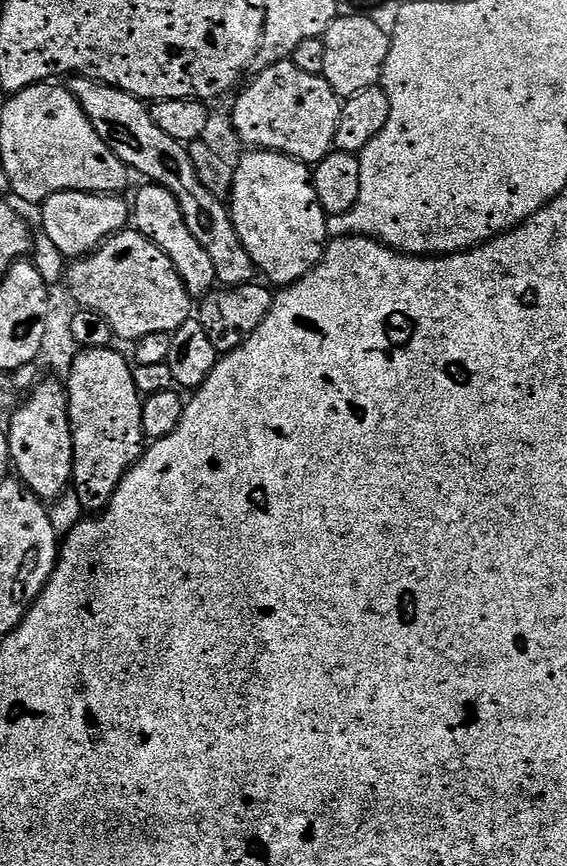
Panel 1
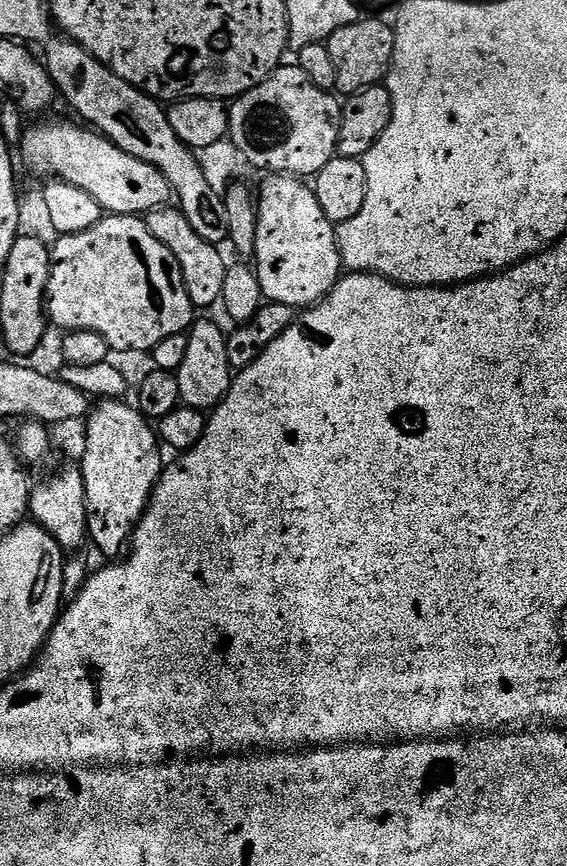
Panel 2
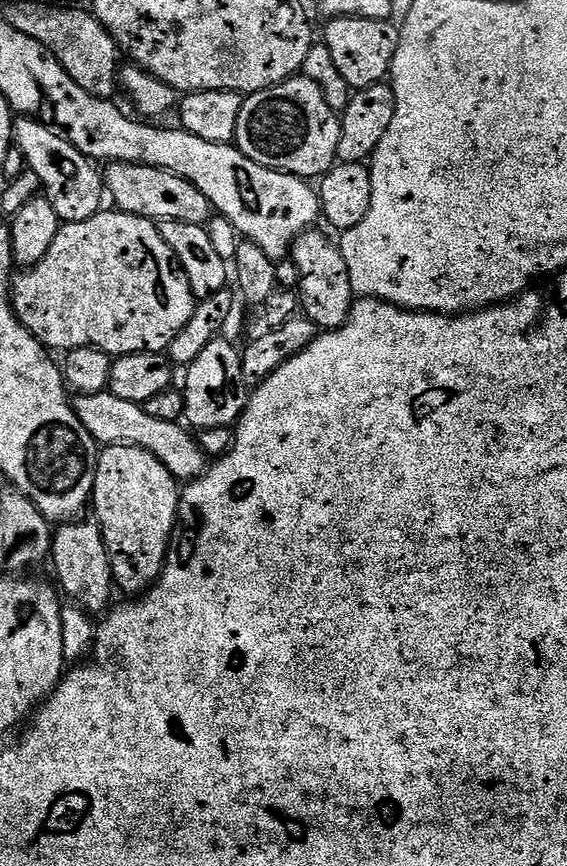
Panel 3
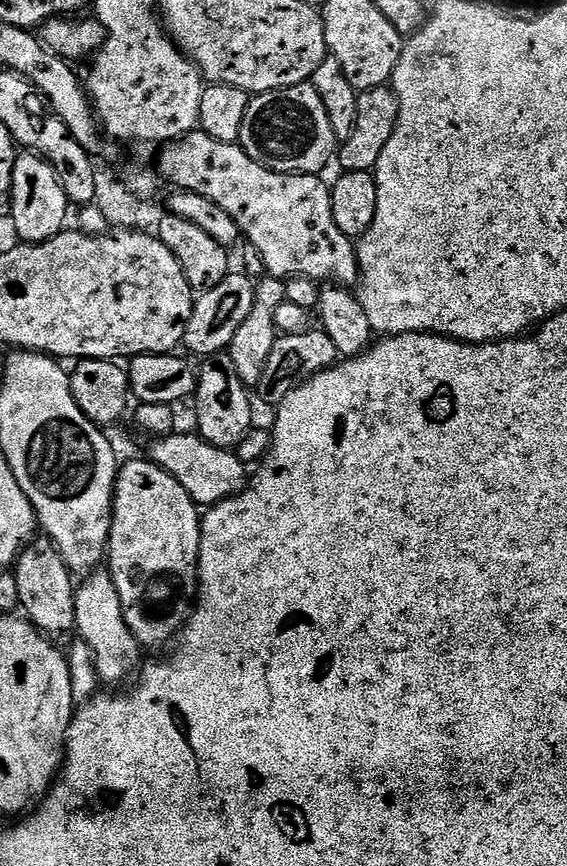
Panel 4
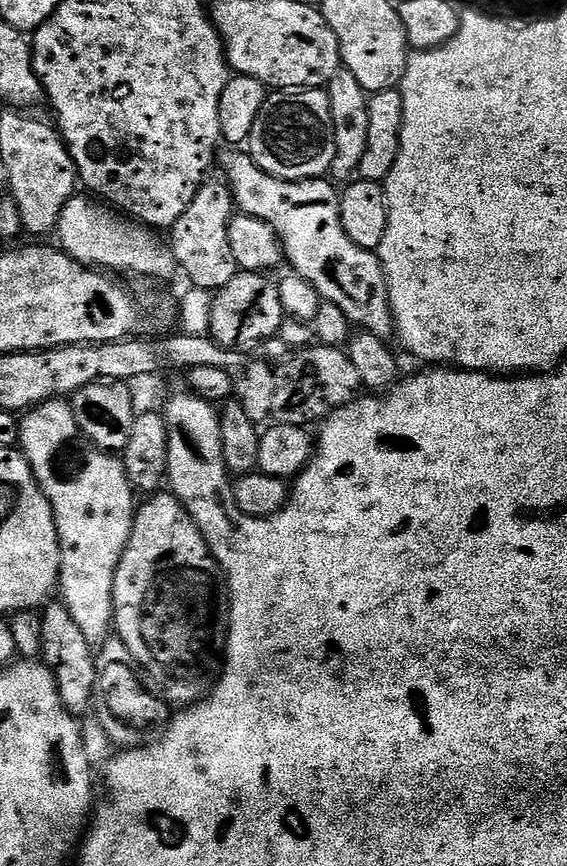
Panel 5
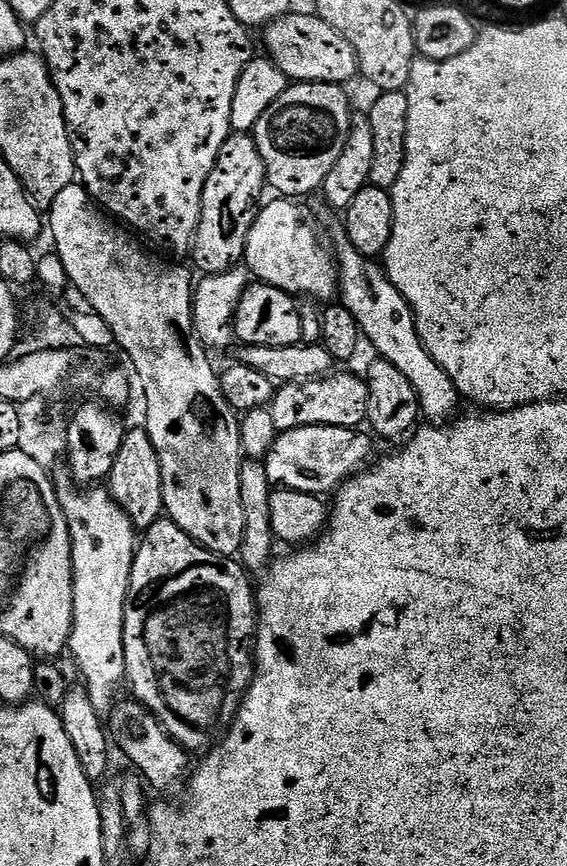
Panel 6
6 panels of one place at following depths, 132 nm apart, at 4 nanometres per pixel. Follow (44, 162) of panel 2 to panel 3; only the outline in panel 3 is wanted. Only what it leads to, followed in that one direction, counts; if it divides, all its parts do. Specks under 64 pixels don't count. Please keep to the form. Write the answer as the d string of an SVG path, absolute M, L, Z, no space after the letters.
M109 163L107 168L103 173L106 192L119 211L145 216L153 222L177 220L203 225L207 225L214 215L212 203L208 201L206 194L202 194L202 190L198 190L198 186L194 186L186 178L145 164Z

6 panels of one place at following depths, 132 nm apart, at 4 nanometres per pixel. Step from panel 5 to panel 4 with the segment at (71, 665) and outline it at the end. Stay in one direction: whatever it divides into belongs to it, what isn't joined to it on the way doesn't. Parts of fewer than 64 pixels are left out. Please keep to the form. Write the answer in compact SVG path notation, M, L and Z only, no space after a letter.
M36 538L21 552L14 565L18 598L23 615L49 640L61 642L76 626L74 602L77 585L56 544L47 538Z

